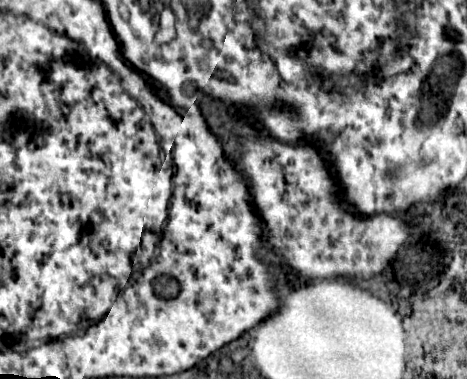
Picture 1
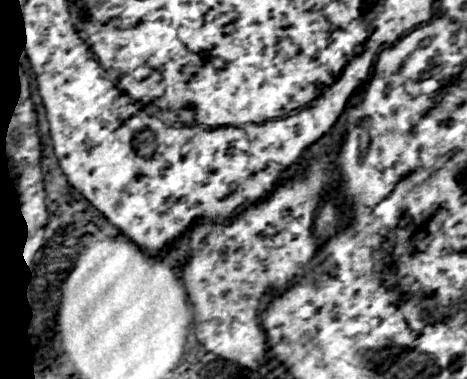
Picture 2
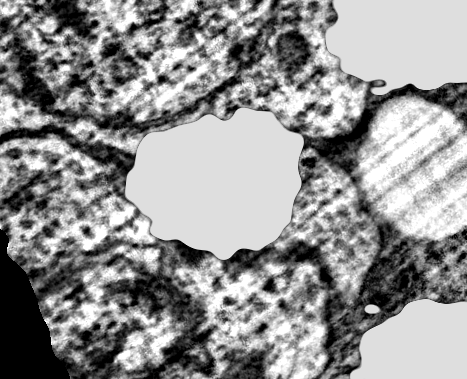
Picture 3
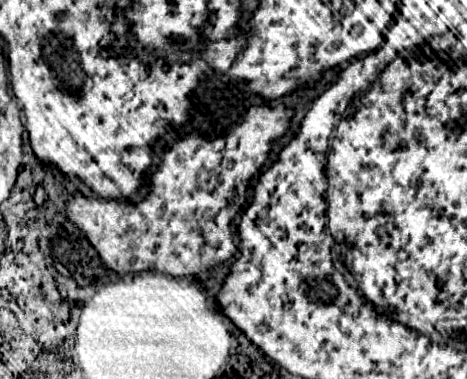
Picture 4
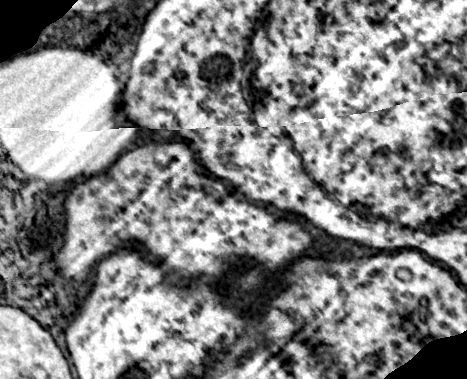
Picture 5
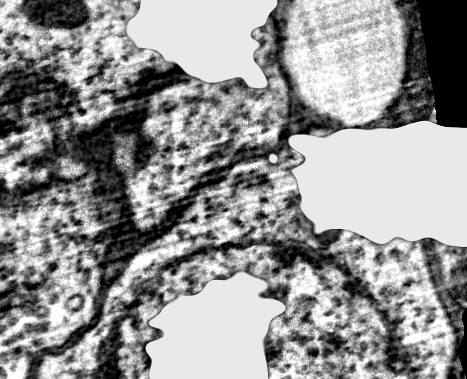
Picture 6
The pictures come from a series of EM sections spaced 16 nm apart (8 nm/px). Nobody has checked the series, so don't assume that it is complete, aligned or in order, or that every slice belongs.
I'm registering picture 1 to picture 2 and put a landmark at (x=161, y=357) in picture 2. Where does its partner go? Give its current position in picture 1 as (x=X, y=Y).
(x=379, y=319)

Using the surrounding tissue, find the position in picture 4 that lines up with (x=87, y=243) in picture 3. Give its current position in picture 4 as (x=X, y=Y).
(x=265, y=16)

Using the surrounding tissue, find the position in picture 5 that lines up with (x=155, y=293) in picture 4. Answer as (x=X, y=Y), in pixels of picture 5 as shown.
(x=97, y=151)

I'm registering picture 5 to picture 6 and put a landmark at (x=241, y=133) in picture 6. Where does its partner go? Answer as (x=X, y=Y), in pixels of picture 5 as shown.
(x=186, y=179)

